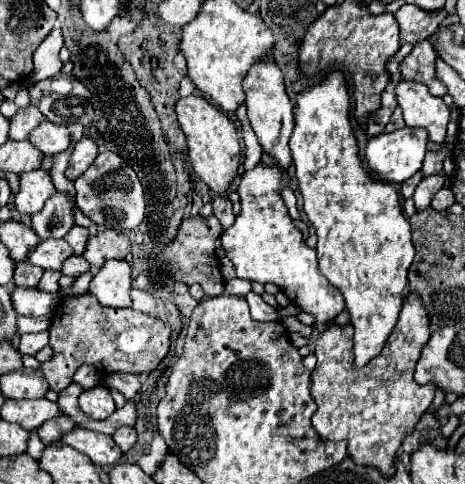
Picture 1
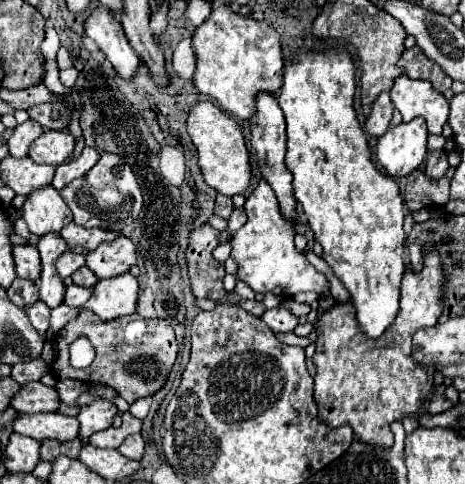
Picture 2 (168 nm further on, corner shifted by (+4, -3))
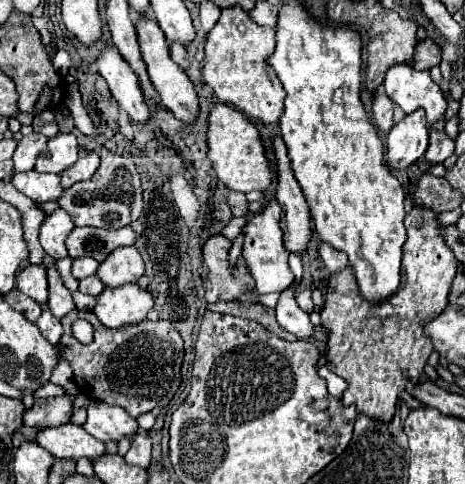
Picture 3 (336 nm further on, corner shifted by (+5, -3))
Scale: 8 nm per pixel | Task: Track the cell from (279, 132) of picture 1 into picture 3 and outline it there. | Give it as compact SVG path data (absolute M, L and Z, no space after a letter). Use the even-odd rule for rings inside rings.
M279 135L273 137L275 145L275 157L277 157L277 171L279 171L279 185L277 185L277 201L283 207L283 217L281 217L281 227L283 227L283 239L285 239L285 249L289 253L301 255L309 241L311 241L311 211L307 205L307 199L293 175L289 157L287 157L287 147Z

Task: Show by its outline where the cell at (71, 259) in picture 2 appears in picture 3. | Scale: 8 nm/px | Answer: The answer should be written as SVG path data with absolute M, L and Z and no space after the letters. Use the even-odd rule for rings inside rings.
M77 257L73 261L73 277L77 281L81 281L85 277L91 277L91 275L95 275L97 267L99 267L99 263L95 259L91 259L91 257Z

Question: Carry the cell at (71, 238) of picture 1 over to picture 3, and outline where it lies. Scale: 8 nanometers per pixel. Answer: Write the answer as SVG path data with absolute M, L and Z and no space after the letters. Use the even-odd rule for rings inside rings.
M75 227L67 239L69 257L93 257L95 261L105 261L117 247L135 245L135 231L131 227L121 229L97 229L97 227Z

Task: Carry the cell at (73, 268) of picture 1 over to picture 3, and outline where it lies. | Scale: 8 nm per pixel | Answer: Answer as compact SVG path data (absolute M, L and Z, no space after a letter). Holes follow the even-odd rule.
M87 277L87 279L81 279L79 281L79 291L81 293L99 297L103 293L103 289L105 289L105 285L99 281L99 277Z

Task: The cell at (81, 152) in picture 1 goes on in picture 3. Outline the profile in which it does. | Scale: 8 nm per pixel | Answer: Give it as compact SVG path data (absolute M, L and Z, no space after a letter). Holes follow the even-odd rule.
M89 151L89 153L81 155L73 167L69 167L67 171L61 173L61 185L65 189L69 189L71 185L75 185L79 181L87 181L87 179L91 179L91 175L95 173L97 167L99 167L99 155L95 151Z

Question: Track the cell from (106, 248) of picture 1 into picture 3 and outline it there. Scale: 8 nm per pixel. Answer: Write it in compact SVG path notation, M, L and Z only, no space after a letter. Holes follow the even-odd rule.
M119 247L115 249L97 271L97 277L107 287L121 287L125 283L137 283L137 279L145 273L145 263L135 247Z

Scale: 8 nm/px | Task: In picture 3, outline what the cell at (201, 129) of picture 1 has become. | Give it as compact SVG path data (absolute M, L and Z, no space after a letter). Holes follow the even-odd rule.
M217 105L209 115L209 159L217 171L217 177L231 189L249 193L253 189L265 191L273 181L273 169L265 155L265 147L259 137L259 129L241 111L229 105Z

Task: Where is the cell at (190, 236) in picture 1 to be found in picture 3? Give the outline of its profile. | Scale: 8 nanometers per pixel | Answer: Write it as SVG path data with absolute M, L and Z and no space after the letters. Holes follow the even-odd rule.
M215 235L203 245L201 277L207 303L233 301L249 291L255 291L255 281L247 271L245 259L239 257L235 265L229 263L231 245L233 243L223 235Z

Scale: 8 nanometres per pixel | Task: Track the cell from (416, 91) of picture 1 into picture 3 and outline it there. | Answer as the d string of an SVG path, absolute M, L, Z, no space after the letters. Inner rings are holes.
M393 65L385 73L385 91L405 113L419 107L427 111L427 121L435 123L447 109L447 101L429 71L417 71L411 65Z

